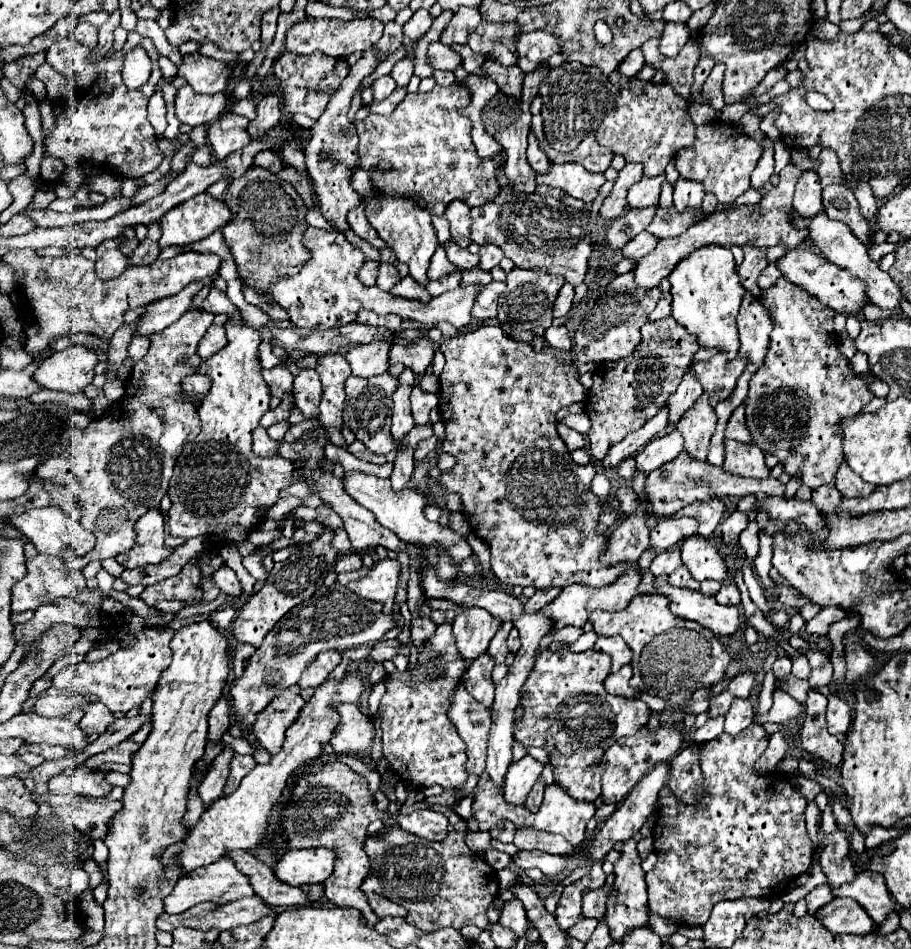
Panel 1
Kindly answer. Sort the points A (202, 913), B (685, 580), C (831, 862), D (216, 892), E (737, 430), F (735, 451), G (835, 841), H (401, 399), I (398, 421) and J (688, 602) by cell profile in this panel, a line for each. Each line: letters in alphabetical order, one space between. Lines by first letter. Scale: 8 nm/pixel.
A
B
C G
D
E
F
H I
J

